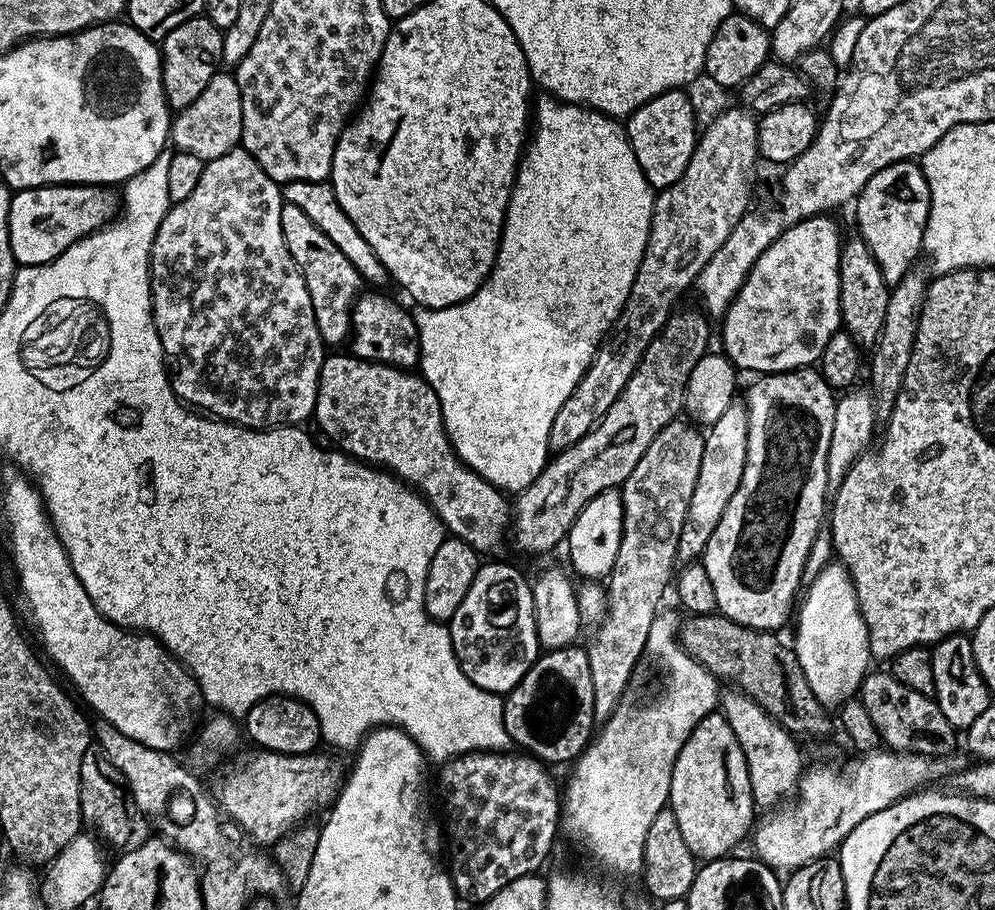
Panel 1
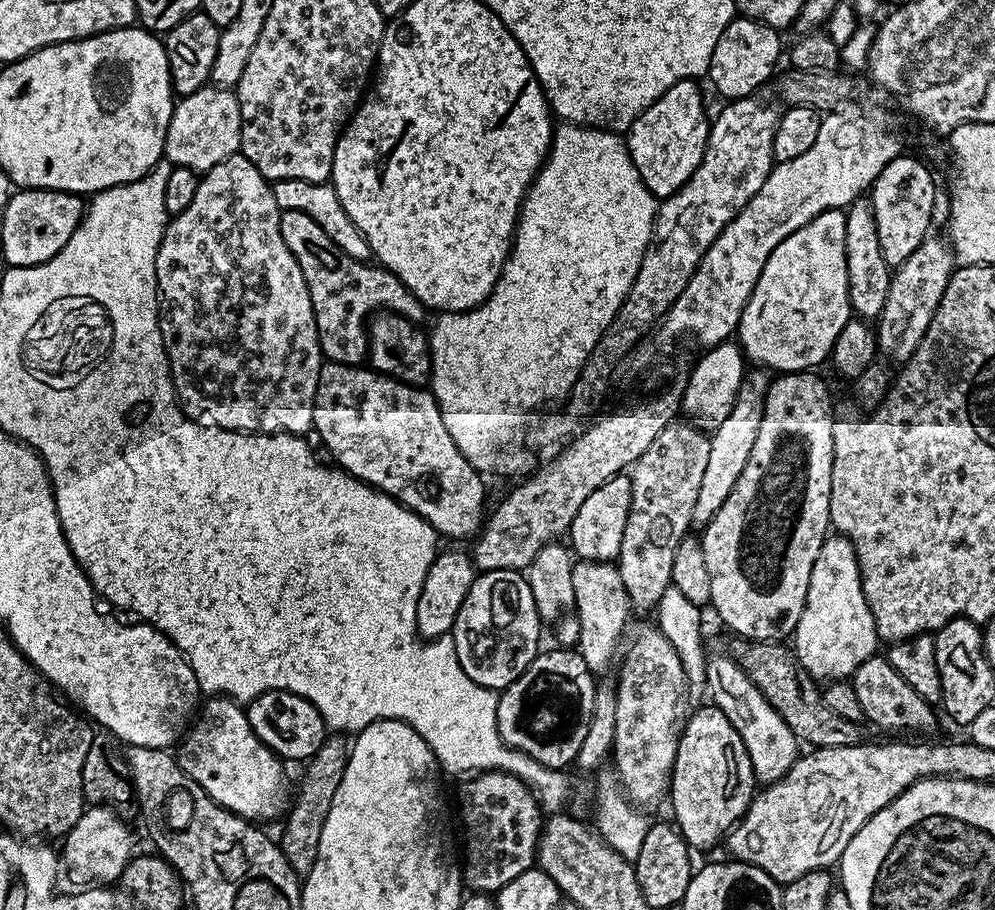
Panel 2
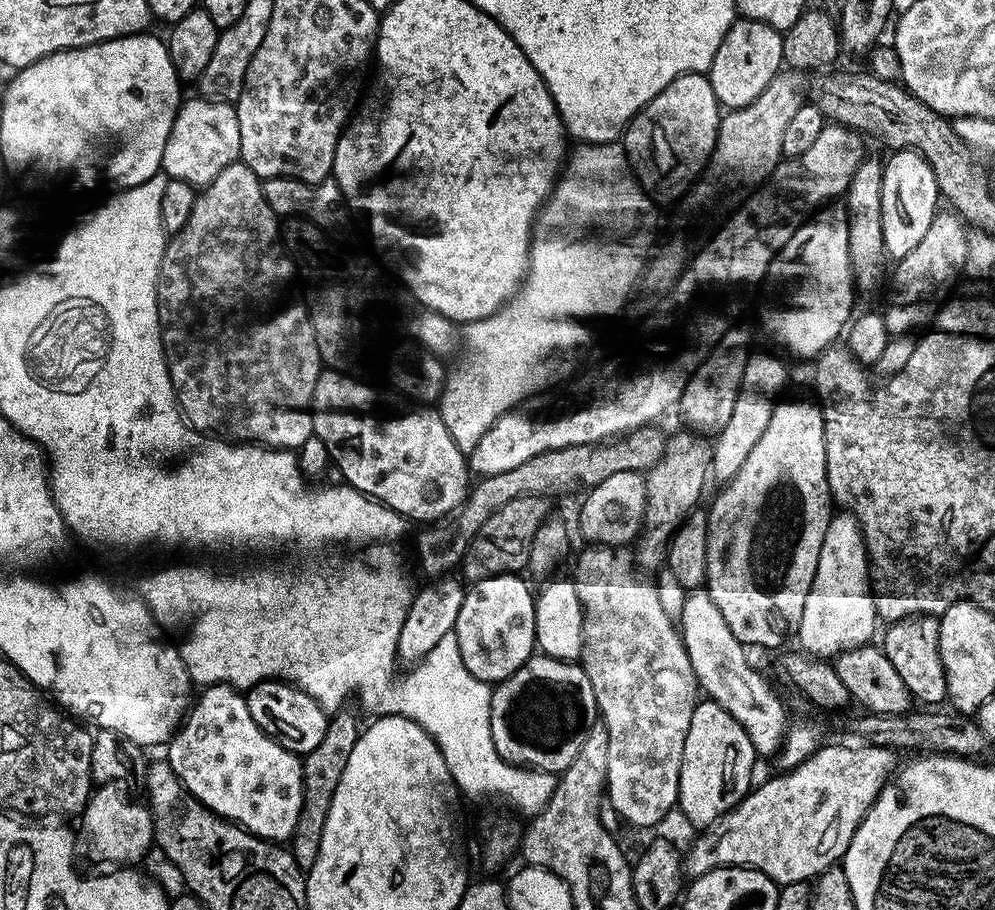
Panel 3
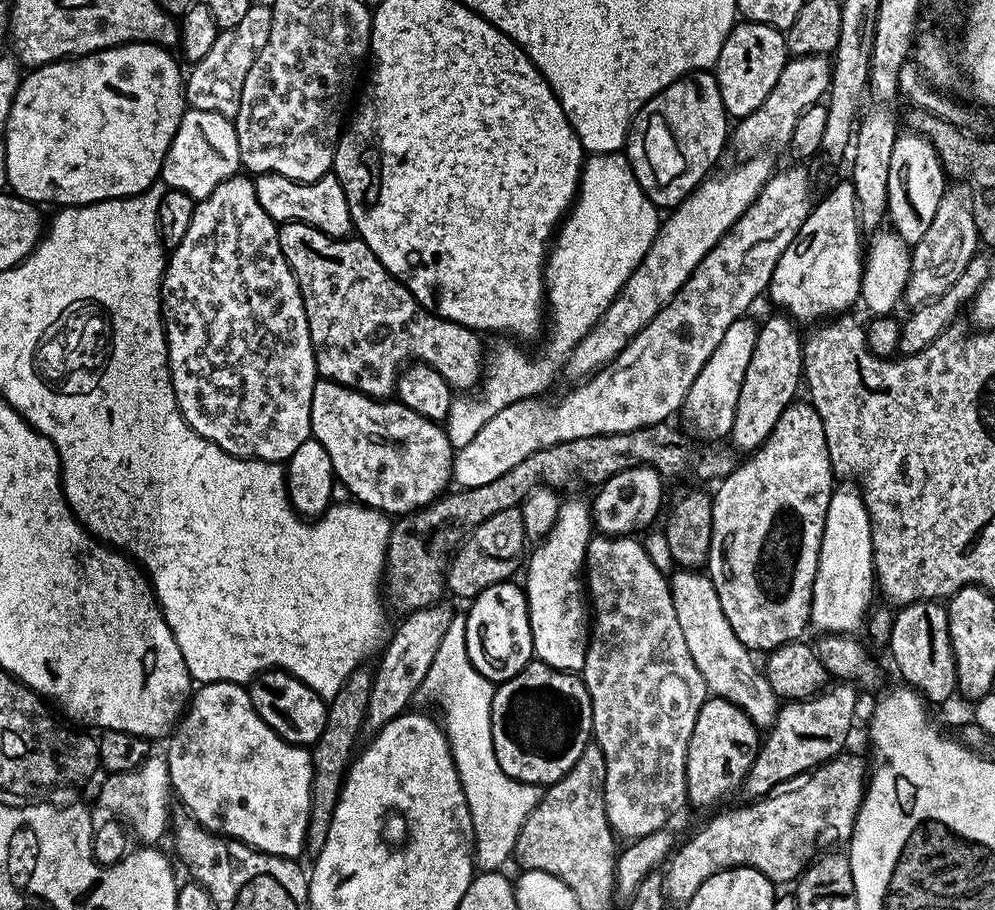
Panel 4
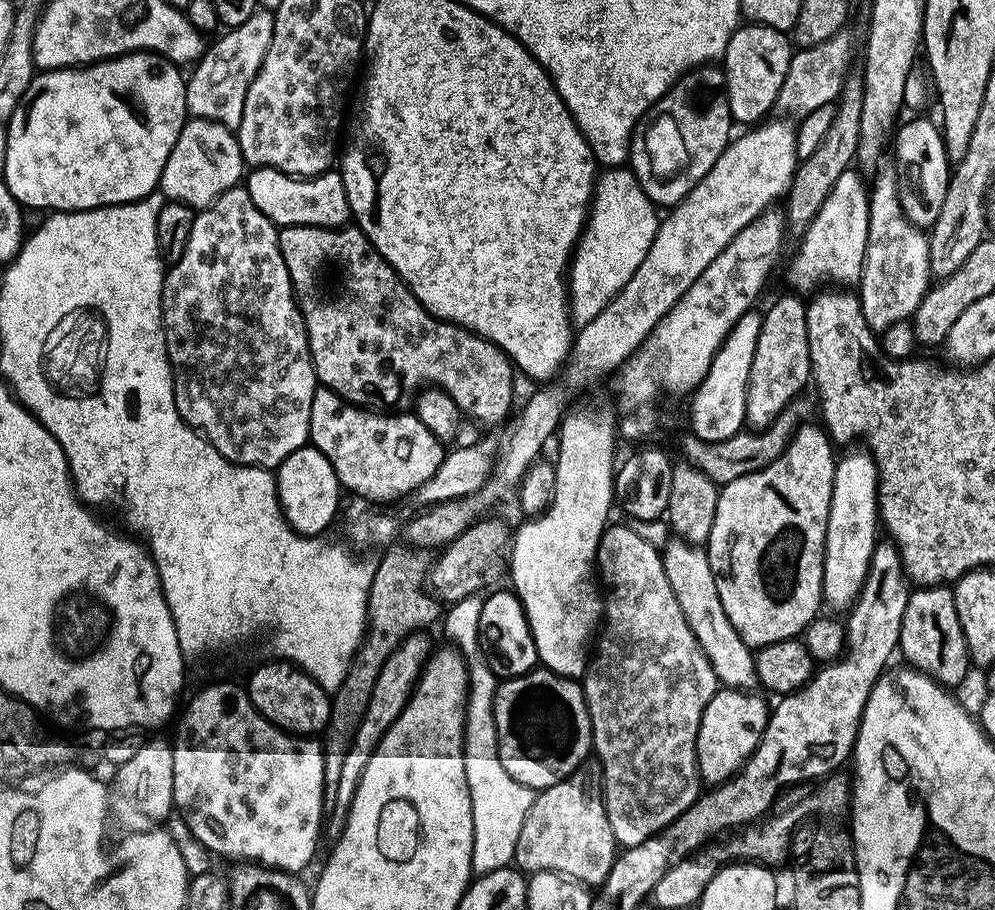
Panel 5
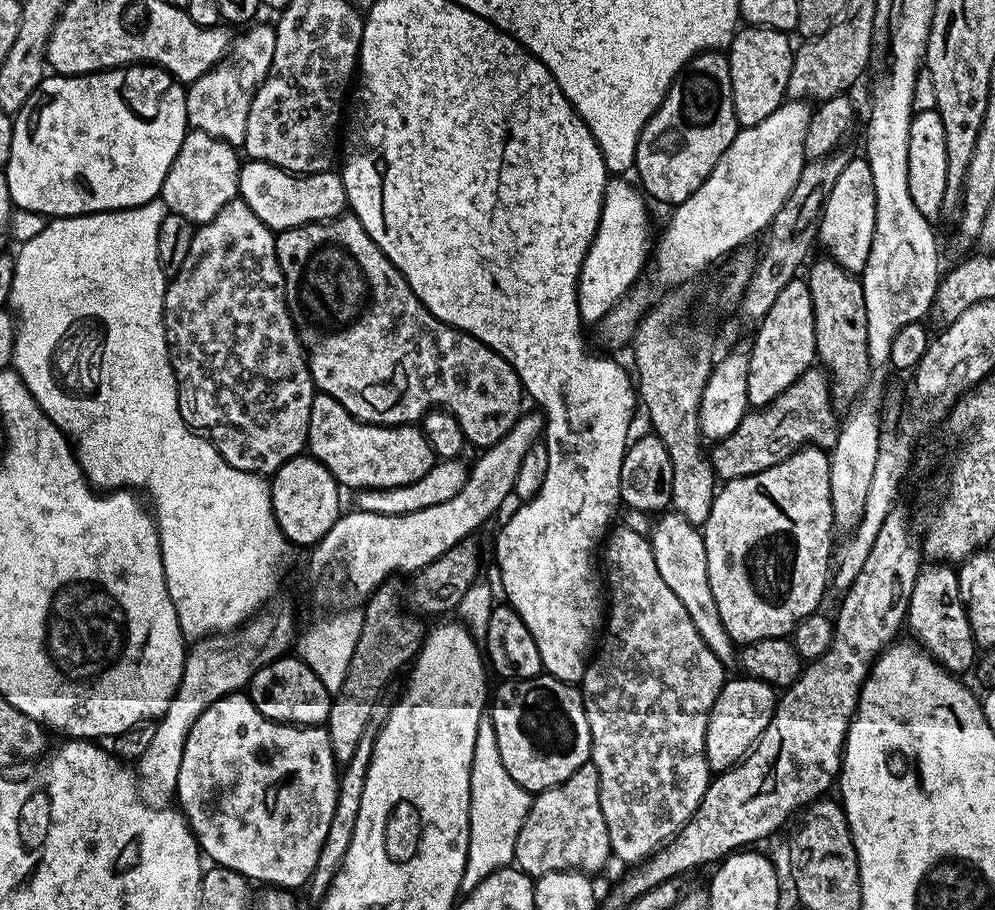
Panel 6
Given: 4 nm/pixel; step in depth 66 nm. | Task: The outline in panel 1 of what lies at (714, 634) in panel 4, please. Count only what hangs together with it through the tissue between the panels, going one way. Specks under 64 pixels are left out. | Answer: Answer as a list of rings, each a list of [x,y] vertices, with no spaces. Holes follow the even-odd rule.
[[[728,690],[719,697],[718,704],[723,716],[730,722],[730,730],[734,730],[734,738],[738,738],[738,746],[742,746],[742,754],[746,758],[746,770],[750,774],[750,790],[752,800],[757,809],[772,810],[783,805],[784,800],[793,795],[800,786],[800,777],[805,771],[806,763],[800,757],[797,737],[787,732],[777,720],[770,718],[758,702],[754,702],[745,692]]]

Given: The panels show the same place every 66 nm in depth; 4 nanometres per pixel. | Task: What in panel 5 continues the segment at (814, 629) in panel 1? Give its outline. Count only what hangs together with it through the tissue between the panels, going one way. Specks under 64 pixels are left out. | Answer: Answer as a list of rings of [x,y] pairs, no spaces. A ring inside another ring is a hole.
[[[867,451],[852,452],[849,456],[840,456],[836,461],[830,514],[826,522],[826,542],[824,543],[824,599],[823,603],[832,608],[847,610],[856,602],[856,596],[862,590],[864,579],[868,576],[868,567],[872,561],[872,549],[878,543],[878,509],[876,506],[876,462]]]

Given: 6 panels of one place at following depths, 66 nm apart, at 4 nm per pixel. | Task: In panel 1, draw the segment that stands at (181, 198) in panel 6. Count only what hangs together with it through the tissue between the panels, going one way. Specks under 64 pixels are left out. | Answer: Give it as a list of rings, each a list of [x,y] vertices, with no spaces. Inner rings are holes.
[[[228,70],[217,71],[206,82],[206,90],[190,102],[190,106],[179,109],[170,124],[170,140],[179,151],[189,152],[205,162],[222,158],[231,148],[240,144],[242,134],[242,94],[238,90],[235,75]]]

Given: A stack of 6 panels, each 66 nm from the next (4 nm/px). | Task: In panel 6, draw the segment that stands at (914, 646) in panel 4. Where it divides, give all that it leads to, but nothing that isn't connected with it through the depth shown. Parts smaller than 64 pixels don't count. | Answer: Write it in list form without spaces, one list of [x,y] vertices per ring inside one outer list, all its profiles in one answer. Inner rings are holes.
[[[932,562],[921,567],[914,582],[914,594],[910,594],[906,628],[913,632],[909,633],[921,649],[938,661],[947,672],[965,674],[975,669],[978,645],[970,630],[970,618],[962,602],[960,577],[955,567],[944,562]]]

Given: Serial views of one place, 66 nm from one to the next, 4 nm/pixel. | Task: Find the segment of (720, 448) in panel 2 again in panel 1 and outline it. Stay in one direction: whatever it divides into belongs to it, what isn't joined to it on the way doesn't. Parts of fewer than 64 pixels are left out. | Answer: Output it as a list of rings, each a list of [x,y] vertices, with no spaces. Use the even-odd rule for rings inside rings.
[[[734,402],[703,433],[705,450],[702,451],[702,462],[698,471],[697,486],[690,497],[688,516],[682,526],[678,538],[675,559],[681,565],[699,561],[704,555],[706,542],[710,542],[710,534],[714,534],[714,526],[722,518],[726,506],[730,506],[730,498],[734,498],[734,490],[738,490],[738,482],[742,482],[742,470],[746,466],[746,442],[748,441],[748,410],[743,403]]]

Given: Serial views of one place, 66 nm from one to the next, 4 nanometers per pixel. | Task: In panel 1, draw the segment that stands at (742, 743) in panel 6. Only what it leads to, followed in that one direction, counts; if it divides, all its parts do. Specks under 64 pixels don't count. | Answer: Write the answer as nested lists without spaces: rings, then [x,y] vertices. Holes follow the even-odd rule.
[[[719,711],[711,712],[706,718],[702,718],[686,738],[674,762],[668,804],[674,818],[678,818],[682,839],[686,841],[686,846],[692,851],[692,855],[700,862],[727,857],[731,853],[728,851],[738,847],[743,840],[745,843],[746,837],[753,831],[752,815],[757,815],[758,809],[752,800],[746,758],[742,754],[742,746],[738,746],[738,738],[734,738],[734,730],[730,730],[730,722]]]

